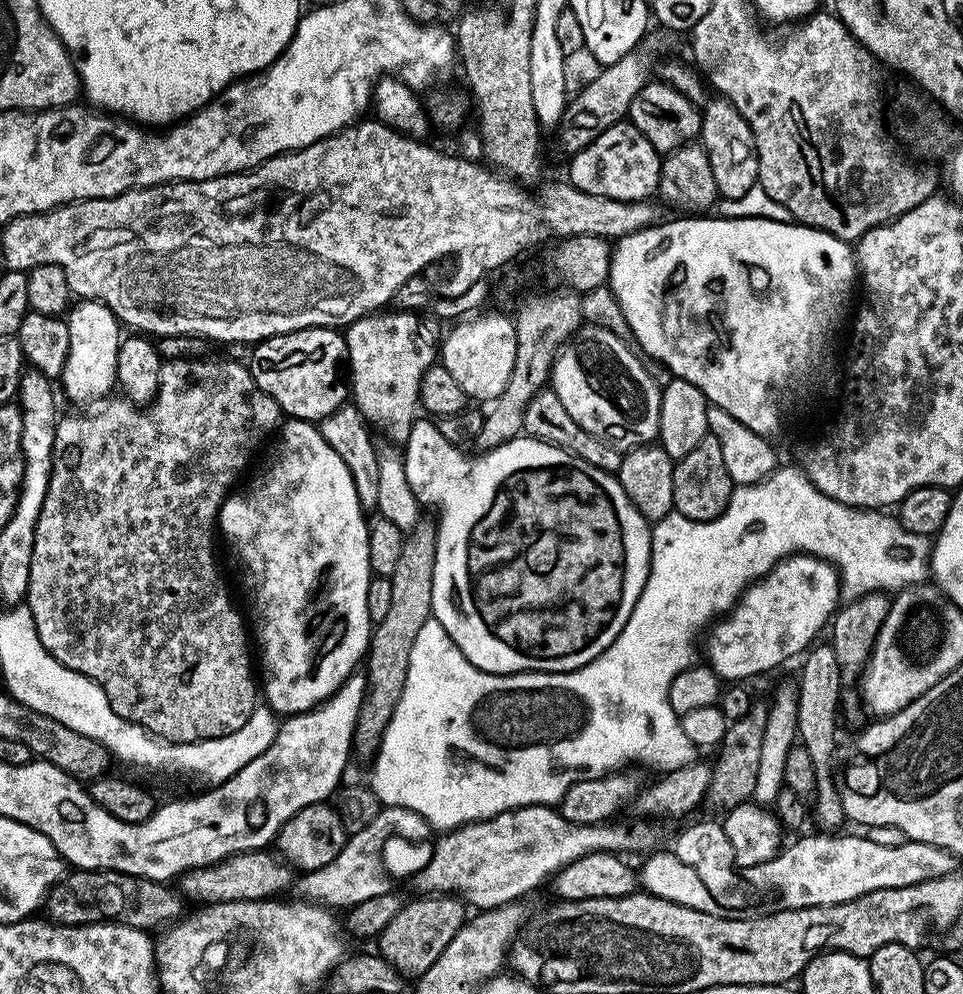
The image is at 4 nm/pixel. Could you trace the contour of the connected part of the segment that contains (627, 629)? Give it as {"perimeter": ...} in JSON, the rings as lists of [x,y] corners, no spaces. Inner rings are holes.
{"perimeter":[[[777,467],[768,479],[757,484],[742,484],[733,487],[732,497],[726,506],[726,510],[718,518],[713,520],[691,520],[681,512],[673,511],[666,514],[666,518],[655,521],[652,529],[652,561],[648,567],[646,586],[634,602],[634,610],[626,622],[626,626],[614,638],[614,642],[598,658],[594,658],[586,666],[576,668],[572,672],[513,672],[510,676],[500,676],[496,672],[484,672],[476,668],[458,650],[458,646],[446,634],[446,630],[435,619],[430,618],[422,630],[418,630],[418,638],[414,638],[414,646],[410,650],[410,666],[406,674],[406,684],[402,690],[402,696],[398,698],[398,704],[394,710],[390,722],[386,726],[383,736],[380,738],[380,747],[376,749],[376,755],[371,761],[372,781],[370,787],[379,798],[381,805],[402,806],[406,810],[414,810],[422,814],[422,818],[433,829],[451,830],[461,828],[464,824],[473,824],[476,820],[489,820],[491,816],[497,816],[503,812],[513,812],[516,808],[525,808],[531,804],[546,804],[549,806],[559,805],[560,799],[566,794],[568,787],[574,782],[586,778],[598,778],[606,776],[610,772],[623,769],[625,765],[632,766],[635,760],[641,760],[648,768],[657,768],[657,773],[673,772],[675,768],[684,768],[687,764],[697,759],[698,750],[686,738],[680,725],[680,717],[670,706],[668,691],[670,682],[682,674],[682,670],[691,668],[694,663],[692,657],[692,643],[696,635],[703,633],[717,618],[732,611],[732,608],[740,599],[741,594],[755,584],[761,576],[765,576],[775,564],[787,560],[789,556],[803,554],[817,556],[819,560],[827,560],[837,572],[840,573],[840,591],[845,601],[857,600],[859,596],[865,596],[871,592],[886,592],[895,594],[901,588],[908,588],[912,584],[922,584],[930,576],[930,557],[932,544],[929,537],[910,534],[900,525],[895,515],[887,516],[884,510],[861,510],[849,508],[846,504],[830,499],[826,494],[819,492],[808,480],[808,476],[799,467]]]}

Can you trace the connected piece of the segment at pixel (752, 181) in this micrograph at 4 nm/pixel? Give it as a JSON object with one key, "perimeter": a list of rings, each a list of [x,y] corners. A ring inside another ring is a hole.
{"perimeter":[[[709,99],[703,105],[698,140],[710,158],[710,170],[714,170],[717,193],[725,200],[742,198],[746,190],[757,187],[760,179],[756,135],[752,133],[746,118],[738,114],[738,110],[729,100],[715,99]]]}

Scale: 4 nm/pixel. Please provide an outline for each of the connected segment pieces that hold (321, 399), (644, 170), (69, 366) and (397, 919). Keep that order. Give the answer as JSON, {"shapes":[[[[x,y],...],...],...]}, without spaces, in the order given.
{"shapes":[[[[303,328],[297,332],[287,332],[281,336],[271,336],[265,340],[259,341],[251,349],[252,357],[246,360],[246,367],[251,372],[254,382],[274,402],[278,402],[281,413],[285,417],[293,420],[311,420],[321,422],[328,415],[334,414],[340,407],[346,404],[350,392],[340,381],[340,364],[346,360],[346,345],[344,337],[337,329],[334,328]]],[[[631,122],[610,126],[590,146],[571,157],[567,179],[578,190],[622,202],[651,201],[660,187],[661,153]]],[[[80,300],[67,313],[66,319],[70,330],[70,354],[66,358],[62,377],[64,392],[79,406],[105,399],[117,387],[116,363],[122,325],[116,315],[99,300]]],[[[420,894],[417,897],[417,900],[409,899],[402,910],[394,914],[378,937],[379,955],[400,969],[401,973],[409,977],[412,975],[412,978],[419,978],[426,970],[430,970],[430,966],[434,966],[434,962],[438,962],[438,954],[450,946],[454,934],[462,930],[466,919],[465,901],[455,894]]]]}

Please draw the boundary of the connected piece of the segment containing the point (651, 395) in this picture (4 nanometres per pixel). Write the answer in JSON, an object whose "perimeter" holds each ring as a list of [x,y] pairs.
{"perimeter":[[[584,324],[559,349],[552,363],[550,388],[566,406],[570,418],[590,434],[621,450],[641,448],[660,434],[661,385],[646,374],[639,355],[629,350],[610,330]]]}

